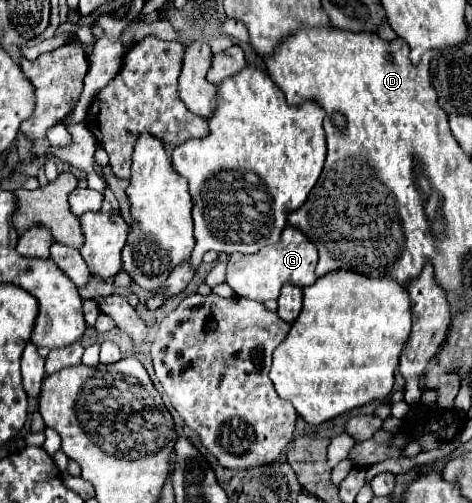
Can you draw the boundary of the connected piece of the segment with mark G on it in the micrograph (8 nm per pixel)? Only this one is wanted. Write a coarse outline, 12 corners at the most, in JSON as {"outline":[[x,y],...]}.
{"outline":[[287,225],[255,255],[229,255],[239,297],[277,299],[317,279],[317,247]]}

